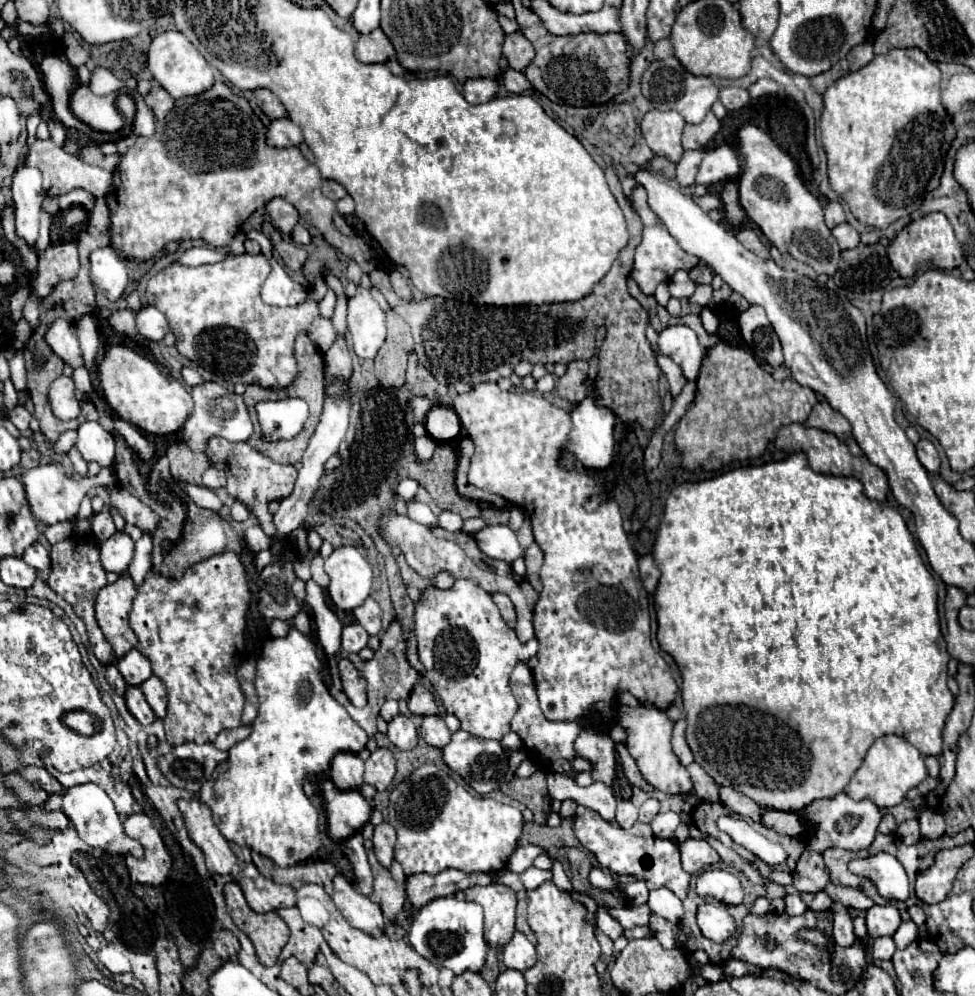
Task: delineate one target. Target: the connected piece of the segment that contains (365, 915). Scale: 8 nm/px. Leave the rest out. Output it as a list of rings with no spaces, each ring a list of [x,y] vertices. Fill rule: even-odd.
[[[343,875],[333,877],[333,901],[343,913],[343,917],[357,929],[377,937],[385,929],[385,919],[381,913],[381,907],[373,903],[369,897],[361,895],[357,889],[353,889]]]

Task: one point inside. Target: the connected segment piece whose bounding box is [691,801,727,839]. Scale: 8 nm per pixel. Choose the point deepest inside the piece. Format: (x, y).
(705, 814)

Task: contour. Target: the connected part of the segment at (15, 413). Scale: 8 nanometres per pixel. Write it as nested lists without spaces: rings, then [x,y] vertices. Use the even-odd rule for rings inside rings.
[[[17,405],[13,411],[11,411],[11,415],[9,415],[9,419],[11,419],[11,423],[19,429],[19,431],[25,431],[25,429],[29,429],[29,421],[31,421],[31,413],[25,409],[25,407],[21,407],[21,405]]]

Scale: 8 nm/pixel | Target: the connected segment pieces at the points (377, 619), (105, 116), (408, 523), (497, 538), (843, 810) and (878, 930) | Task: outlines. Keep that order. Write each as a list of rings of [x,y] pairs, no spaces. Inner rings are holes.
[[[367,597],[365,603],[353,611],[353,615],[367,629],[369,635],[377,635],[381,631],[381,609],[375,599]]]
[[[81,85],[71,95],[71,109],[77,118],[98,131],[119,131],[125,124],[118,112],[115,102],[117,93],[109,95],[93,95],[89,87]]]
[[[389,513],[389,515],[383,515],[381,521],[379,521],[379,529],[381,529],[381,535],[387,539],[387,543],[391,545],[399,545],[407,563],[423,577],[423,579],[433,579],[437,577],[437,573],[441,571],[447,571],[453,579],[469,579],[473,583],[477,583],[479,587],[483,587],[485,591],[501,591],[501,593],[507,593],[515,605],[515,611],[517,611],[517,627],[515,627],[515,633],[519,637],[521,643],[527,643],[535,633],[533,633],[533,613],[531,609],[527,607],[527,601],[525,601],[525,595],[521,591],[521,587],[517,585],[517,581],[513,581],[511,577],[501,577],[501,575],[495,575],[493,571],[485,571],[481,567],[477,567],[467,555],[465,551],[453,543],[453,541],[447,541],[447,539],[439,539],[431,533],[429,527],[423,527],[419,523],[415,523],[413,519],[409,519],[407,515],[397,515],[397,513]]]
[[[495,525],[485,527],[475,535],[477,545],[481,545],[481,551],[493,559],[501,559],[507,563],[513,563],[517,557],[523,557],[521,543],[507,525]]]
[[[839,793],[833,799],[819,799],[807,807],[803,807],[801,817],[805,817],[805,821],[809,825],[817,827],[817,833],[807,843],[809,849],[823,853],[829,847],[839,847],[839,849],[849,849],[849,851],[857,853],[861,849],[867,849],[873,843],[873,839],[877,835],[877,827],[883,819],[883,813],[873,801],[867,801],[867,799],[853,801],[849,795]]]
[[[873,905],[867,909],[865,915],[867,921],[867,933],[871,939],[883,937],[883,935],[893,935],[897,927],[903,923],[899,909],[893,905]]]

